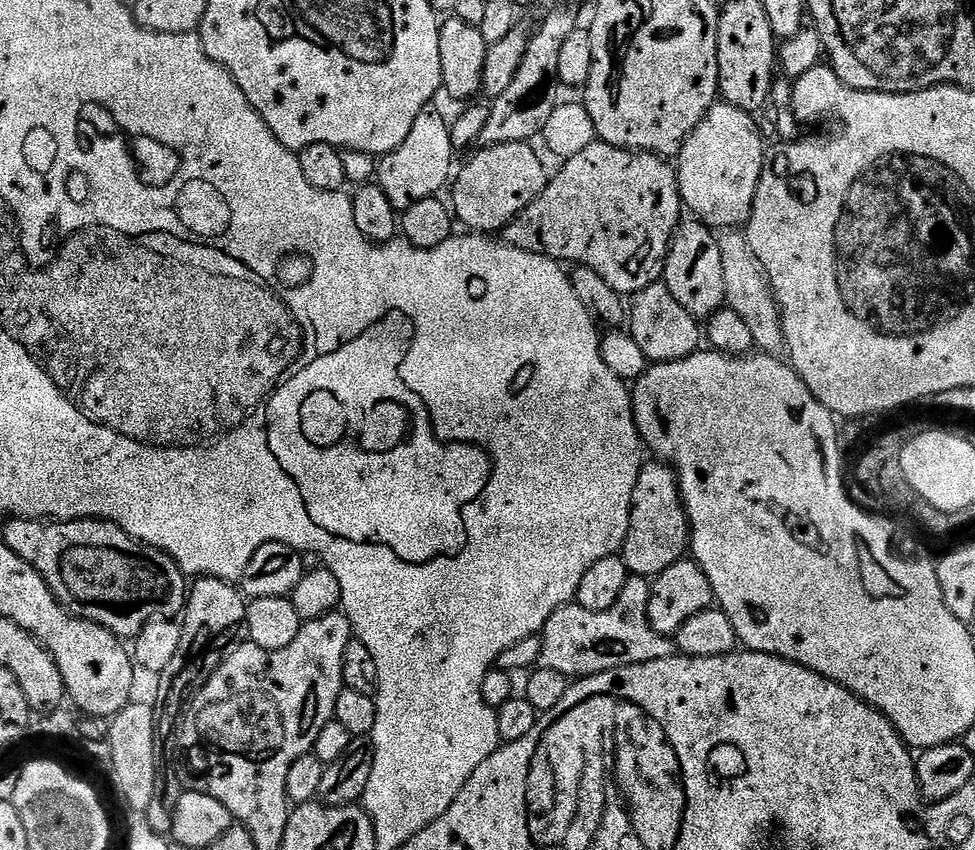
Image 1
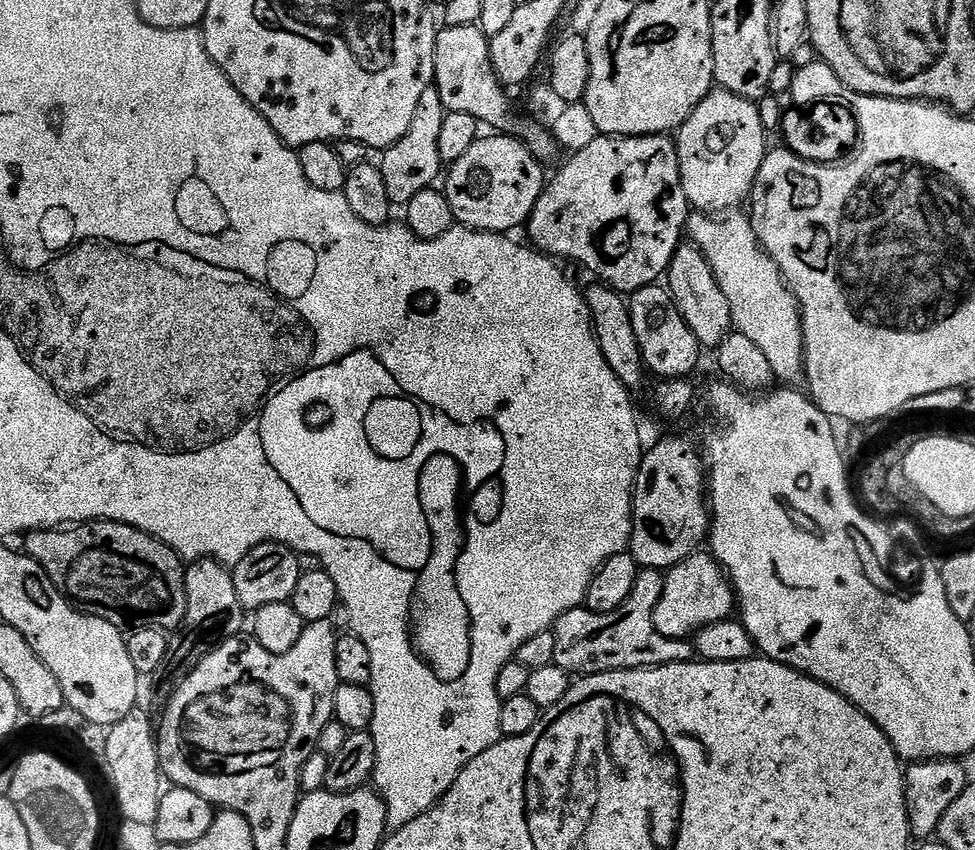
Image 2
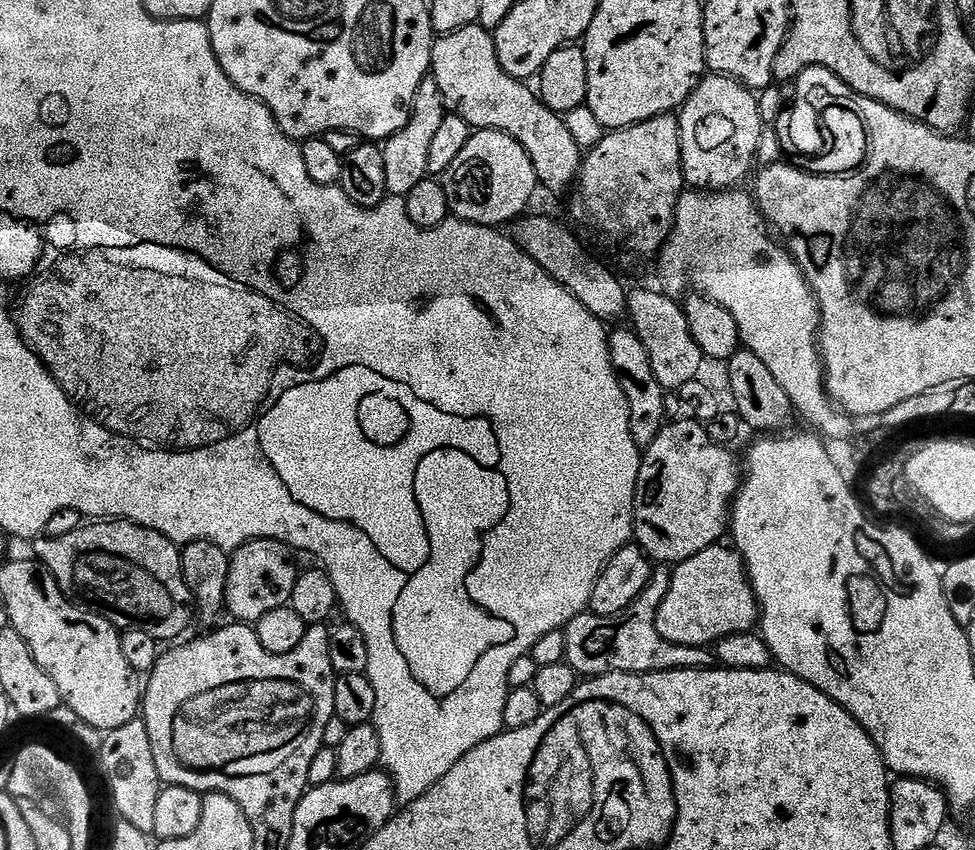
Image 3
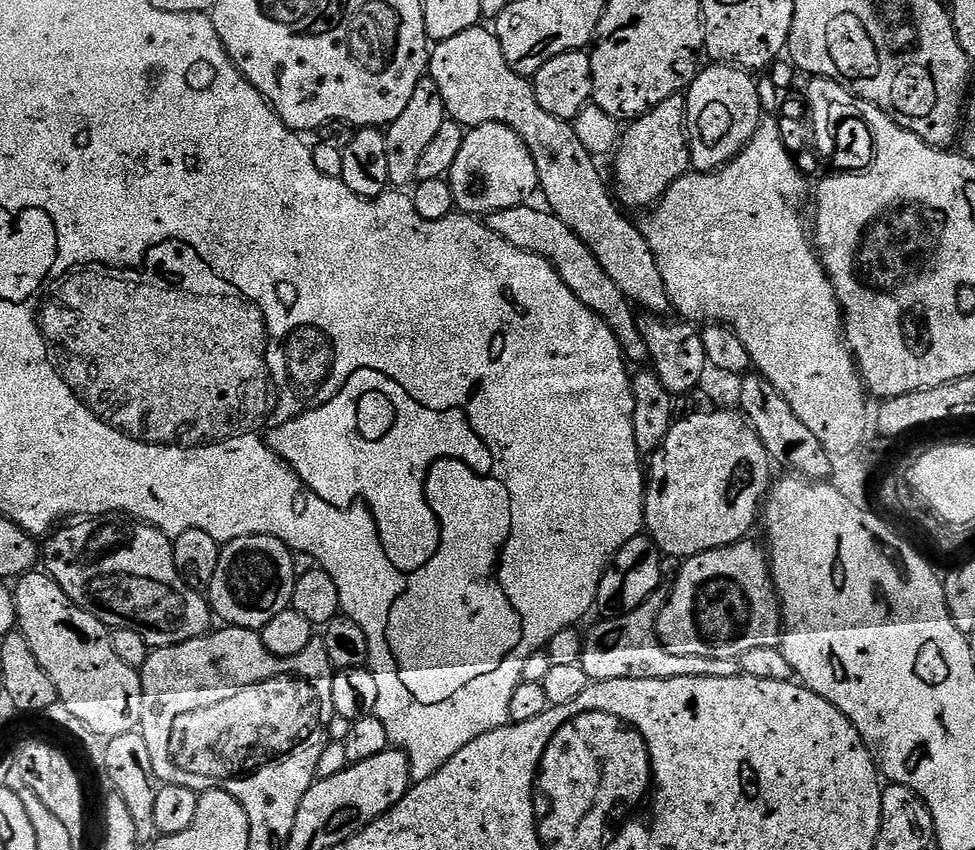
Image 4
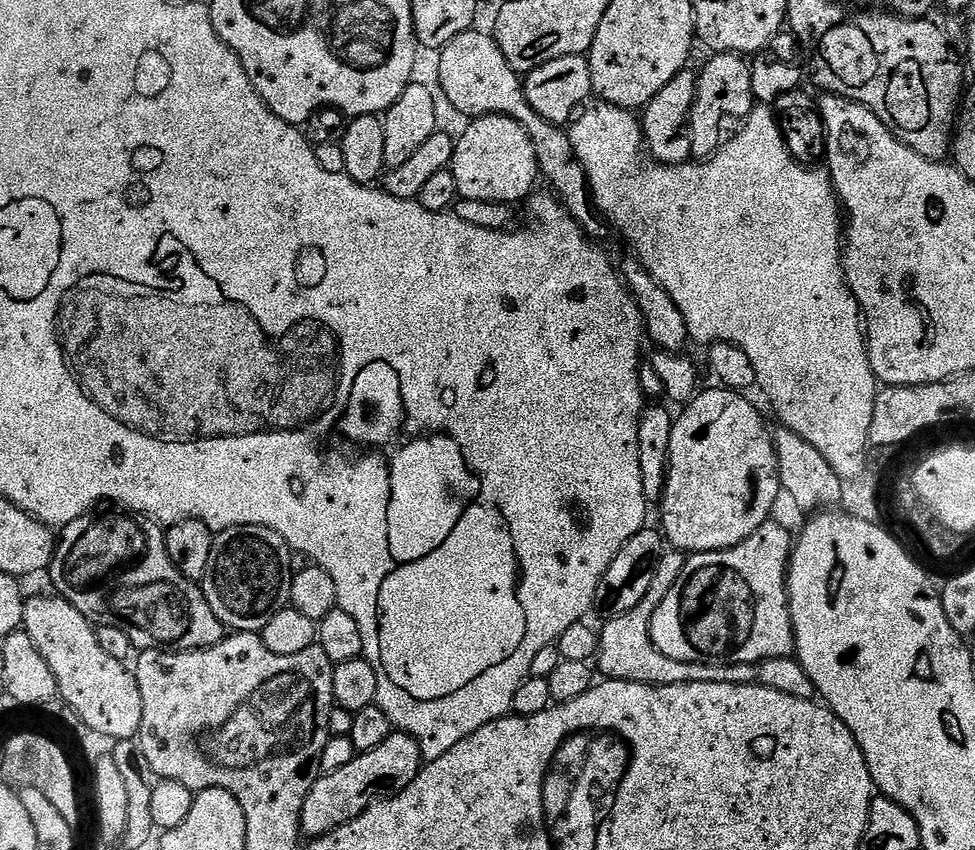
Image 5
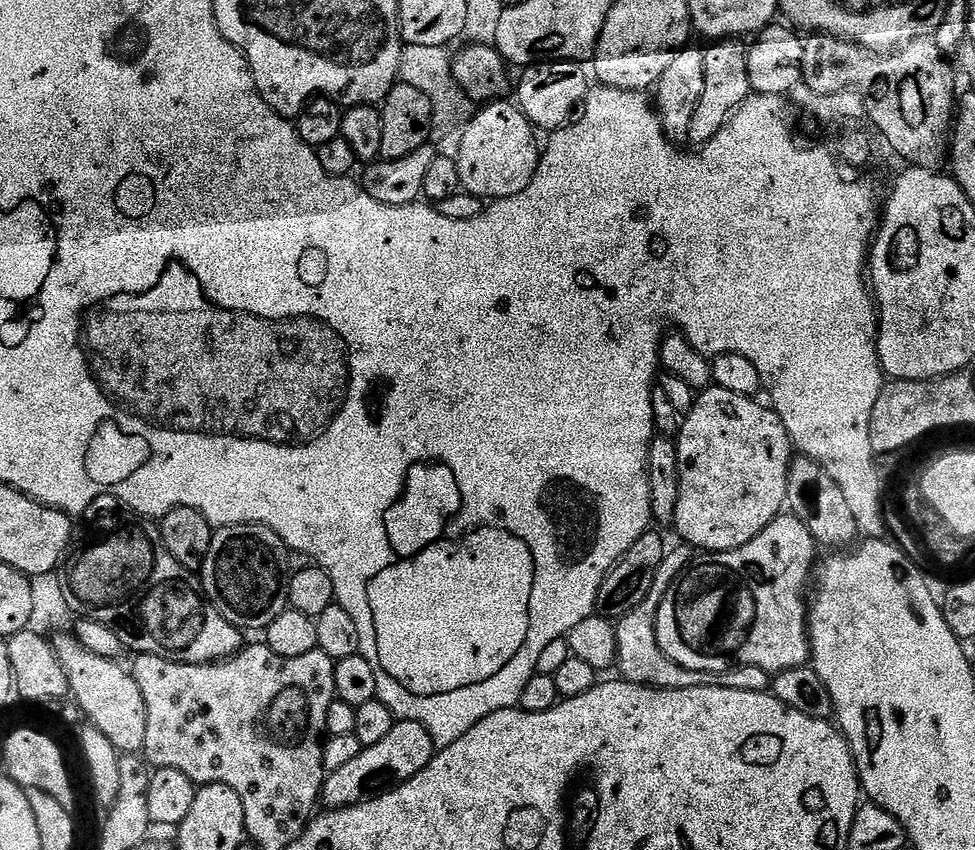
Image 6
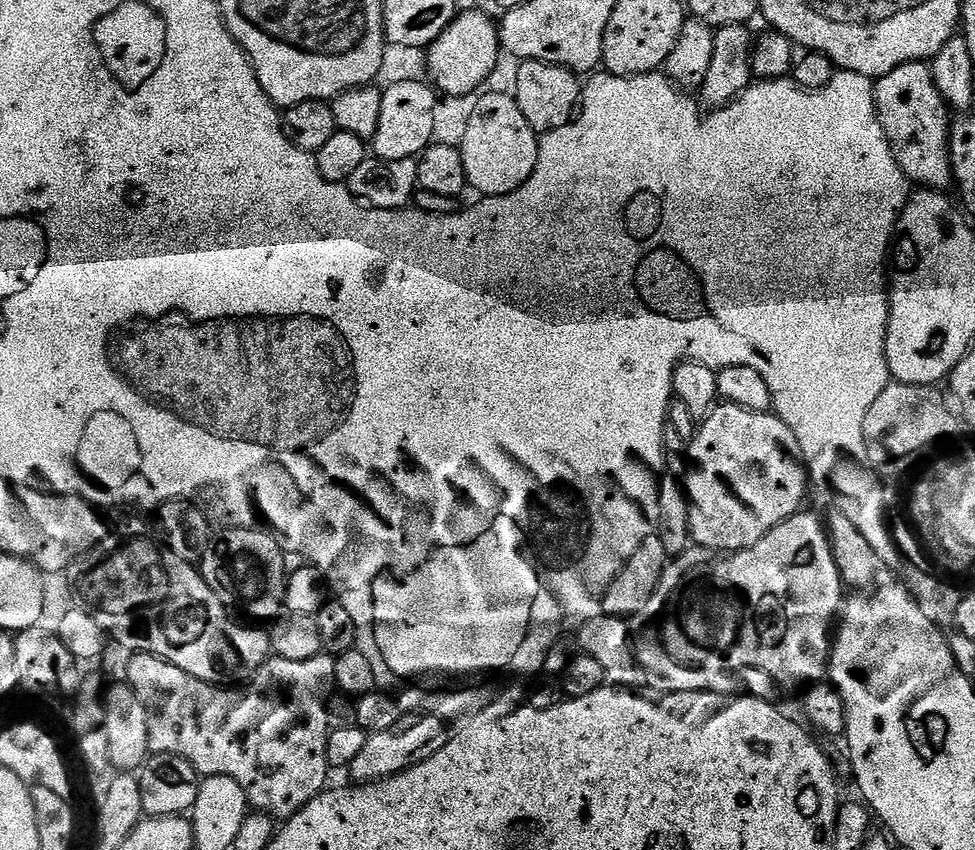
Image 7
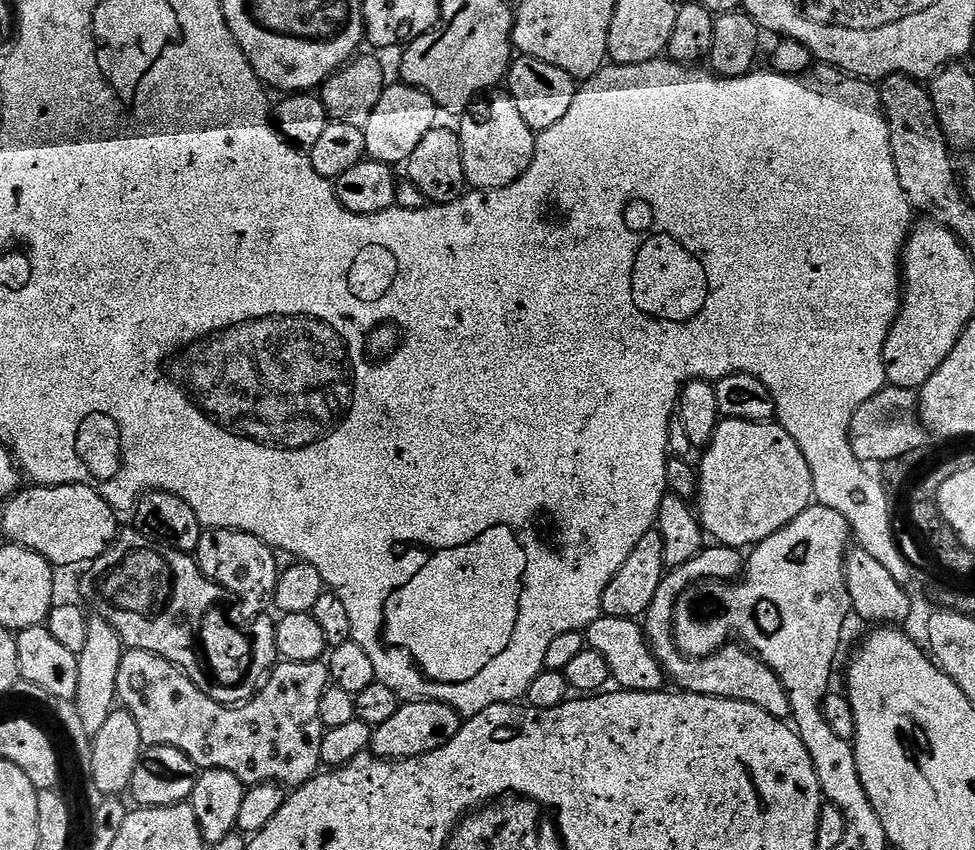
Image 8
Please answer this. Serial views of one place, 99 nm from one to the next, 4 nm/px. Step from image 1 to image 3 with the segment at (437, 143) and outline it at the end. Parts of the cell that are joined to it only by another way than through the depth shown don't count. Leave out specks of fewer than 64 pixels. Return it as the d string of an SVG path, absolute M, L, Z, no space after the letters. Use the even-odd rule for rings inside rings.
M429 74L422 82L422 86L418 86L418 94L414 94L412 113L406 122L406 126L402 126L402 130L398 130L398 134L394 134L389 140L383 141L382 147L384 149L384 161L386 162L388 196L406 197L410 194L410 190L414 190L414 186L418 186L418 182L429 179L430 145L436 132L442 126L444 115L446 115L446 109L444 107L444 99L442 98L442 90L438 90L438 82Z

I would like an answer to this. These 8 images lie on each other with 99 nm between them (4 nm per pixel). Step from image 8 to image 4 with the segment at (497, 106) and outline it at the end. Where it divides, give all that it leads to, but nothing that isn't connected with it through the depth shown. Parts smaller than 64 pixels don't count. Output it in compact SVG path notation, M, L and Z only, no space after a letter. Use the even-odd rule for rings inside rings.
M497 123L483 124L465 131L462 150L458 150L458 158L454 158L454 166L446 179L452 188L456 208L464 214L487 214L513 208L531 201L533 199L531 196L537 195L540 187L534 158L530 154L530 150L526 150L522 138L518 138L518 134L514 134L514 130Z

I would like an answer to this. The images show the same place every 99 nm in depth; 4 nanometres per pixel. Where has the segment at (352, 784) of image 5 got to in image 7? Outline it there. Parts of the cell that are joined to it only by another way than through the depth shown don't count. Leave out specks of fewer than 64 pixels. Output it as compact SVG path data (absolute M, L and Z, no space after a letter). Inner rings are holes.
M401 715L400 721L394 726L390 726L390 730L382 730L382 734L369 736L366 746L362 746L358 758L354 758L352 763L350 775L353 776L353 781L371 784L418 766L418 762L426 762L426 758L434 758L434 754L438 754L438 750L442 750L442 746L446 746L446 742L450 738L448 728L449 725L436 716Z

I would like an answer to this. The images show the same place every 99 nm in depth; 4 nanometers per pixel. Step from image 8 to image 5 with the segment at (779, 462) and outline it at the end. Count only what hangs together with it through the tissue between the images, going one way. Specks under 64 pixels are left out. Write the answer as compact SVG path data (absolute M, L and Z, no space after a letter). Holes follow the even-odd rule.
M715 386L709 392L697 391L693 400L683 405L681 416L672 421L668 477L664 497L658 502L662 535L673 549L685 554L721 552L738 546L754 530L769 523L776 499L781 499L780 475L776 461L773 433L768 432L760 412L747 395L731 388Z

